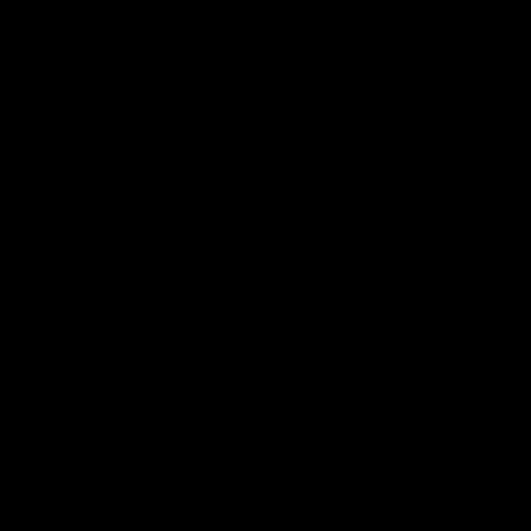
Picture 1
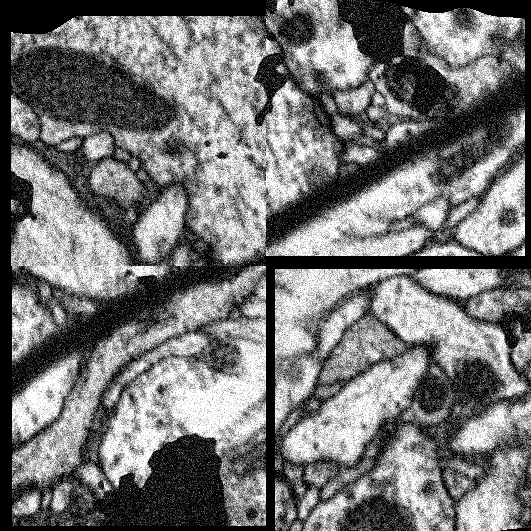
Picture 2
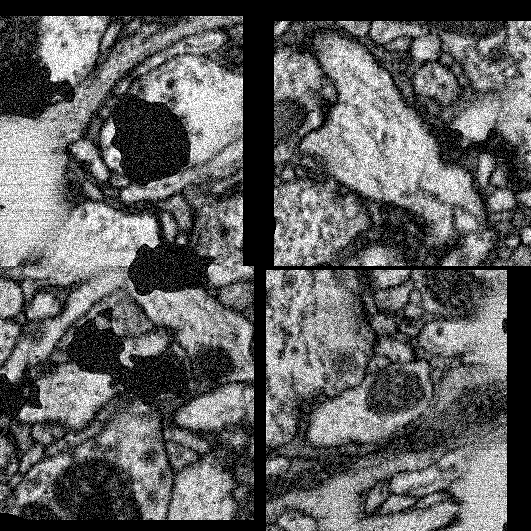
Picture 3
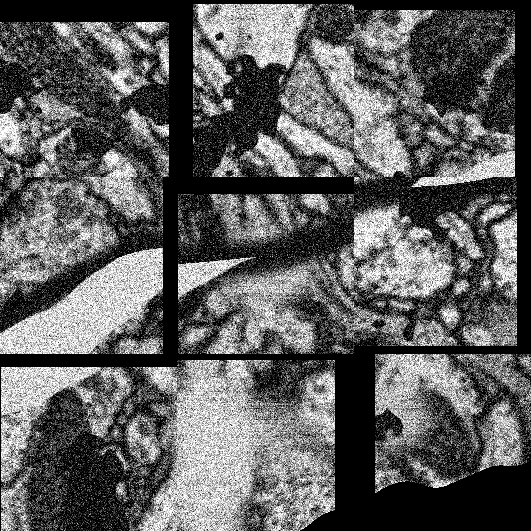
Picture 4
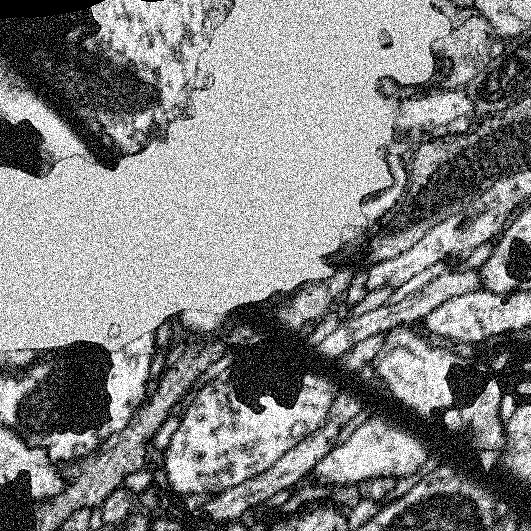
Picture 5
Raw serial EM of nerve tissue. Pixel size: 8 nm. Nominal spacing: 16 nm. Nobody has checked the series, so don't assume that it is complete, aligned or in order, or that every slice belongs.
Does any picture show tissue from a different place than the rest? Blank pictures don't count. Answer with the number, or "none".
none

